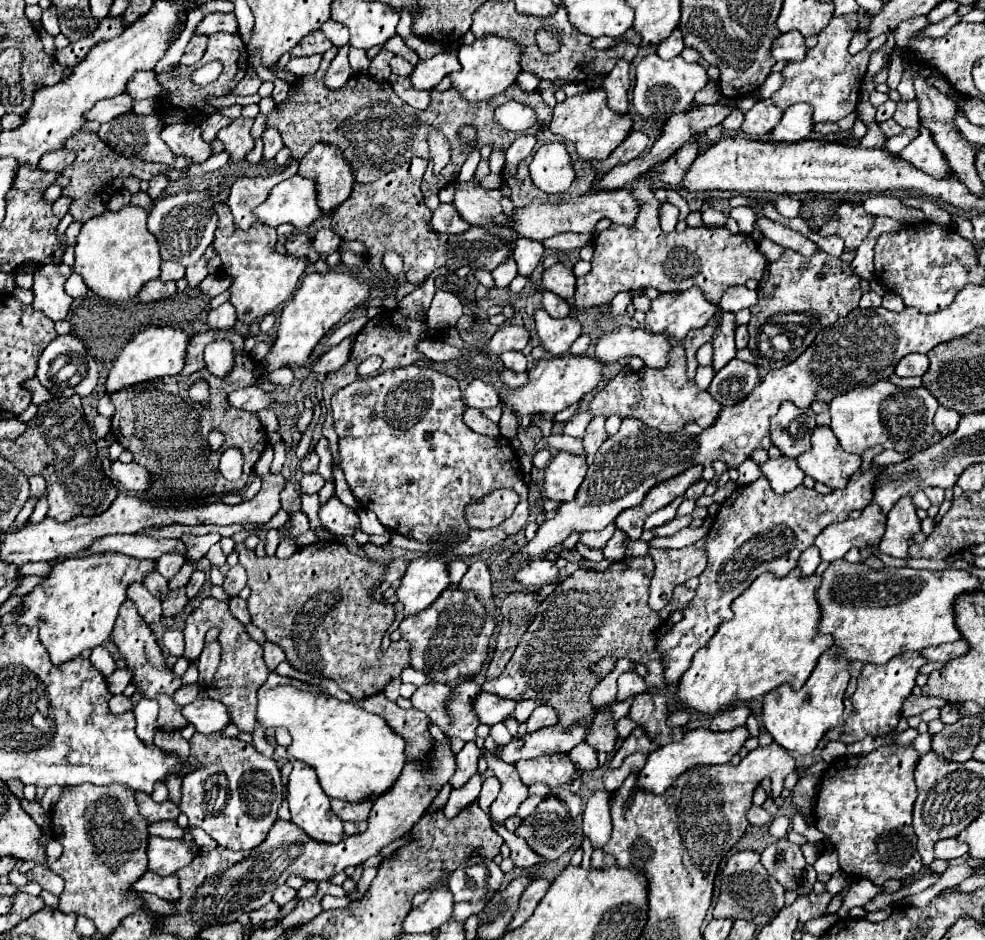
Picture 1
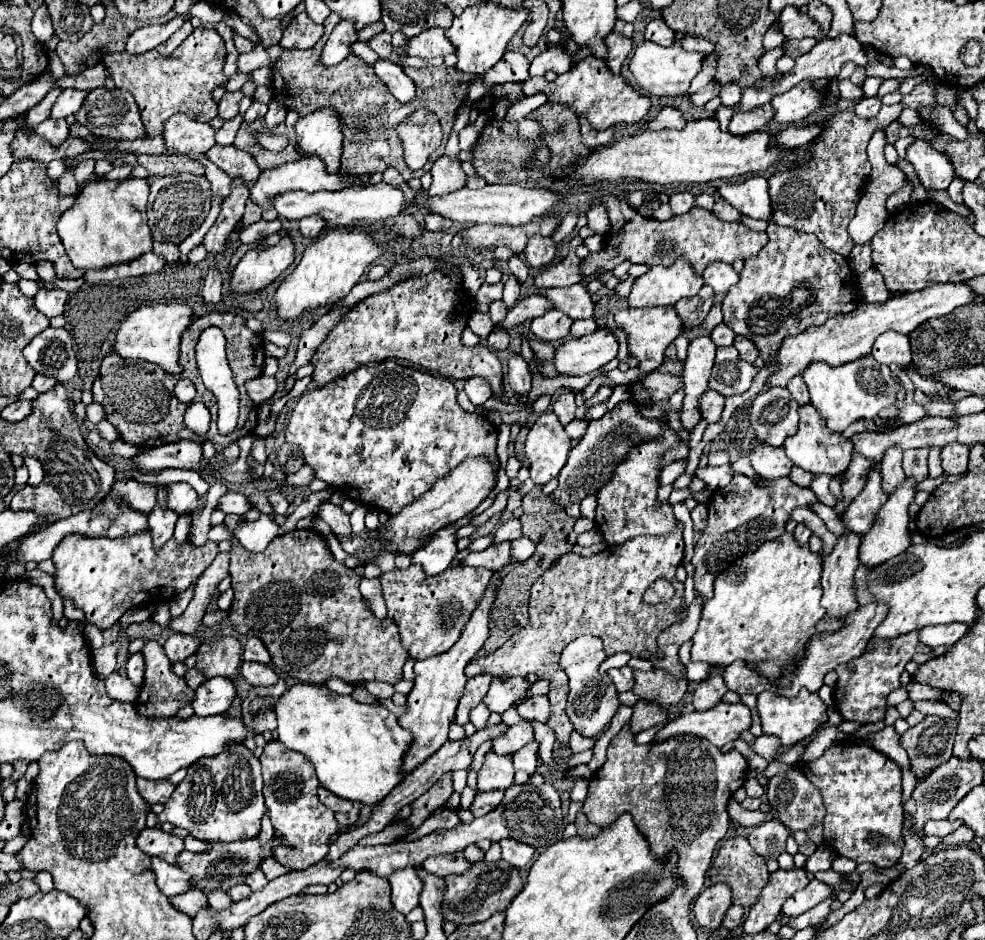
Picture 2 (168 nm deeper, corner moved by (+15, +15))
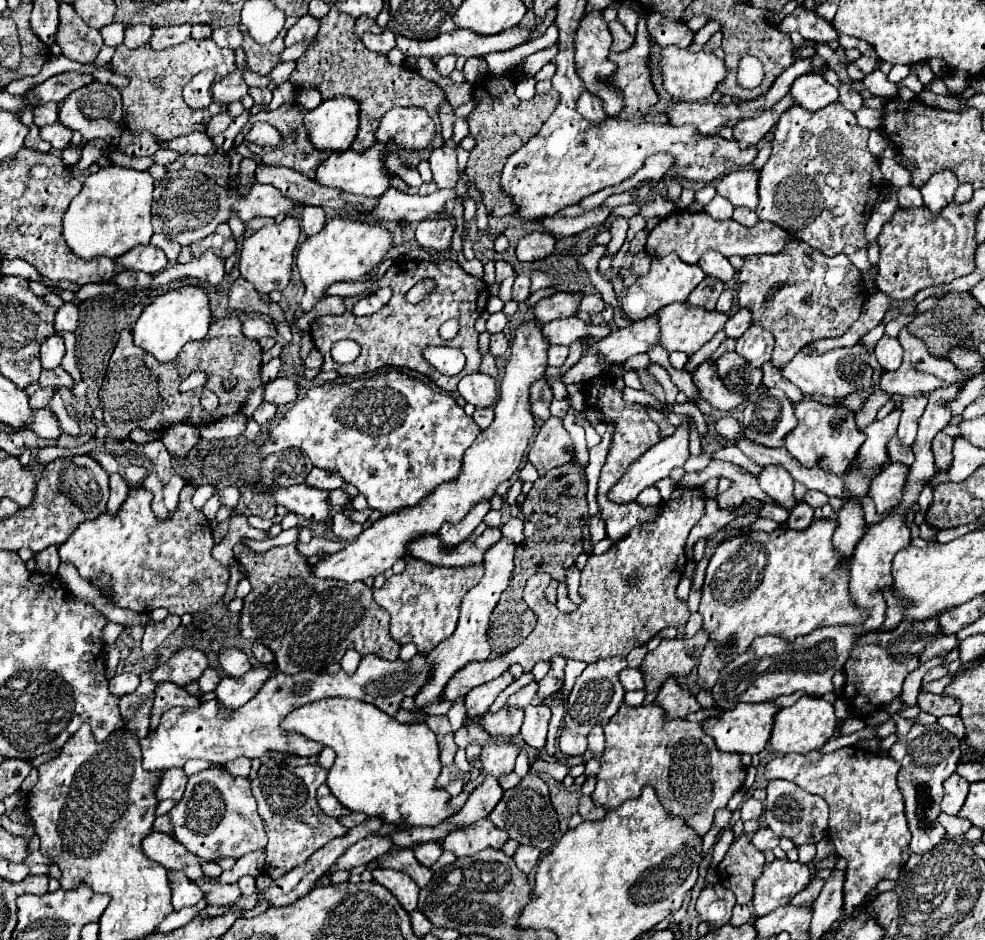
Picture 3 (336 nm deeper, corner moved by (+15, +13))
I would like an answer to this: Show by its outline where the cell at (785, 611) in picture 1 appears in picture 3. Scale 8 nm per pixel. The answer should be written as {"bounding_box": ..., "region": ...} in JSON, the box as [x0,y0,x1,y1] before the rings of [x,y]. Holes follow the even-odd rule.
{"bounding_box":[699,520,865,658],"region":[[[815,520],[807,530],[777,530],[777,532],[753,532],[749,536],[737,536],[717,546],[709,560],[699,614],[703,616],[703,628],[709,632],[709,640],[717,642],[719,658],[737,656],[749,644],[763,634],[773,634],[785,640],[795,640],[801,634],[811,634],[823,626],[859,626],[865,622],[865,612],[857,610],[849,598],[849,570],[835,572],[837,554],[831,544],[835,520]]]}

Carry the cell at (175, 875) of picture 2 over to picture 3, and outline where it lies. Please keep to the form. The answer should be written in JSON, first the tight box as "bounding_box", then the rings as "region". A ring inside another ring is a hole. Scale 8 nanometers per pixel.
{"bounding_box":[169,872,203,910],"region":[[[169,872],[169,886],[171,886],[171,904],[175,910],[189,904],[197,904],[203,898],[201,888],[193,886],[193,882],[181,872]]]}

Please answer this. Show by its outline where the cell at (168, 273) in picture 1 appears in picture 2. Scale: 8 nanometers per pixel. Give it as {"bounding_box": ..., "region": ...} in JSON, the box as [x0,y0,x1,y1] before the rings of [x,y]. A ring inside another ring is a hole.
{"bounding_box":[153,242,179,264],"region":[[[153,242],[153,252],[161,254],[169,264],[179,260],[179,246],[177,244],[169,244],[169,242]]]}

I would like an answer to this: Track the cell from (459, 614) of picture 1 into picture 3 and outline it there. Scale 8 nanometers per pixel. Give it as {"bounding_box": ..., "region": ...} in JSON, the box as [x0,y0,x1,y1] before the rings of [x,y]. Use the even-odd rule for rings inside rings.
{"bounding_box":[373,558,483,654],"region":[[[405,558],[405,572],[385,580],[383,588],[373,590],[375,602],[391,616],[391,636],[397,644],[415,644],[419,652],[427,654],[437,644],[453,634],[457,628],[459,606],[463,596],[481,580],[483,566],[469,568],[441,568],[419,558]]]}

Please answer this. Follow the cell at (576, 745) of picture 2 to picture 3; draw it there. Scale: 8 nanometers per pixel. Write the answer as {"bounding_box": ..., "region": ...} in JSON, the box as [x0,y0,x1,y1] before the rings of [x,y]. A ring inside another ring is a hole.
{"bounding_box":[589,726,605,760],"region":[[[595,726],[589,734],[589,750],[593,752],[593,756],[599,760],[603,754],[603,746],[605,746],[605,736],[603,736],[603,728]]]}

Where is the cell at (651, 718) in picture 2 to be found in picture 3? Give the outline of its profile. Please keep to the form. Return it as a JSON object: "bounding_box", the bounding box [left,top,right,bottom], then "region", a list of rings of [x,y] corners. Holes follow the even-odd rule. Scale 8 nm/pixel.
{"bounding_box":[655,680,701,718],"region":[[[669,680],[659,688],[655,704],[665,710],[667,718],[685,718],[687,714],[697,712],[701,708],[695,696],[691,696],[687,690],[681,690],[675,680]]]}

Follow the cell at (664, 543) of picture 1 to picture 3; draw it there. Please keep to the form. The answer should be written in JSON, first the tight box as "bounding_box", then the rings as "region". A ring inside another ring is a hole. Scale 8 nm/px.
{"bounding_box":[685,452,713,472],"region":[[[703,452],[699,456],[690,455],[685,466],[686,472],[699,472],[713,460],[711,453]]]}

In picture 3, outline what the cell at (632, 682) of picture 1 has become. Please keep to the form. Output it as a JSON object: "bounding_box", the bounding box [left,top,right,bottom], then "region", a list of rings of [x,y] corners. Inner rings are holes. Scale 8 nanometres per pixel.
{"bounding_box":[621,668,645,690],"region":[[[625,668],[621,670],[621,684],[625,690],[641,690],[645,684],[643,684],[643,676],[639,670],[633,670],[633,668]]]}

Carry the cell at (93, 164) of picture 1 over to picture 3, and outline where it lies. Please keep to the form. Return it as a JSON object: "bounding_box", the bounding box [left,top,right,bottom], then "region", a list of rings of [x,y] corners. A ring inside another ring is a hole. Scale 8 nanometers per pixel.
{"bounding_box":[167,154,229,186],"region":[[[225,154],[217,156],[179,156],[175,162],[167,164],[167,172],[187,168],[195,172],[203,172],[207,178],[215,180],[219,186],[227,182],[229,176],[229,158]]]}

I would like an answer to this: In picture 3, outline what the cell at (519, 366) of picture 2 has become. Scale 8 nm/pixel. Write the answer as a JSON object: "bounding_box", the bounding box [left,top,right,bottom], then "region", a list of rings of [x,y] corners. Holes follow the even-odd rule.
{"bounding_box":[531,380,553,420],"region":[[[537,380],[531,388],[531,412],[539,420],[549,418],[549,404],[553,400],[553,390],[545,384],[545,380]]]}

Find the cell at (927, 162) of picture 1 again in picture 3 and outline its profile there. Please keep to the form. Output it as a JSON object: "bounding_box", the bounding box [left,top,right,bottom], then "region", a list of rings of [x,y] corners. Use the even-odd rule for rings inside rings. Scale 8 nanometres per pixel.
{"bounding_box":[921,170,959,212],"region":[[[939,170],[921,186],[921,194],[925,200],[925,206],[931,212],[941,212],[955,196],[959,182],[957,176],[951,170]]]}

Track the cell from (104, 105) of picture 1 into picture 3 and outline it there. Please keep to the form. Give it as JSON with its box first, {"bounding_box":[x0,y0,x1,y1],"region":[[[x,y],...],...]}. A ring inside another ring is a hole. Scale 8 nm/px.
{"bounding_box":[35,102,59,128],"region":[[[47,102],[47,104],[43,104],[43,106],[37,106],[35,108],[35,124],[41,128],[41,126],[45,126],[45,124],[53,124],[53,122],[57,122],[59,118],[57,118],[57,104],[55,102]]]}

